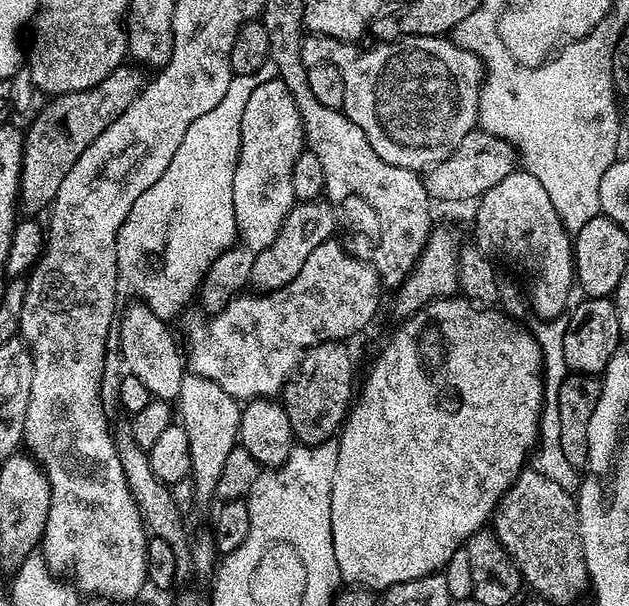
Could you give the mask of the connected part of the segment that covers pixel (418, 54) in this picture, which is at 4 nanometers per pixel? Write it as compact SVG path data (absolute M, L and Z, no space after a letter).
M309 32L301 42L303 66L307 69L320 64L334 64L343 74L343 111L345 117L371 142L371 150L391 162L391 166L403 166L418 174L434 168L439 162L451 158L451 154L479 124L481 115L481 85L485 79L485 66L480 57L460 48L445 36L407 36L393 44L377 42L366 52L344 40L336 40L318 32Z

